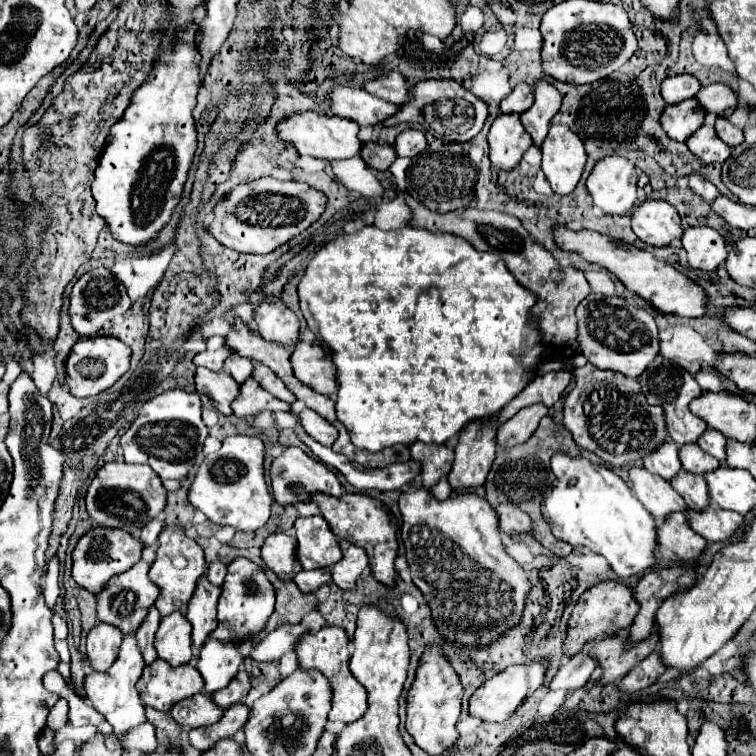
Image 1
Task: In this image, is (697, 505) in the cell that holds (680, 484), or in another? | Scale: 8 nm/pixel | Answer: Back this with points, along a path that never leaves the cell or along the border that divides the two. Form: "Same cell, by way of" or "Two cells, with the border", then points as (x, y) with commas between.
Same cell, by way of (693, 493)

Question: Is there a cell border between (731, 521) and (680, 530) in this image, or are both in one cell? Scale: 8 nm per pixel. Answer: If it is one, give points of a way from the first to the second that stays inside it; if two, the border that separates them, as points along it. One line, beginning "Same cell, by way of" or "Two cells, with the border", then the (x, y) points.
Two cells, with the border (687, 512), (691, 528), (705, 538), (705, 540), (708, 540), (708, 543)

